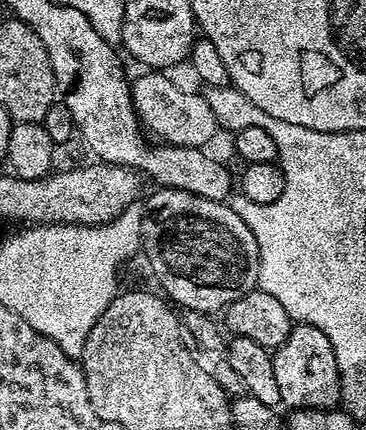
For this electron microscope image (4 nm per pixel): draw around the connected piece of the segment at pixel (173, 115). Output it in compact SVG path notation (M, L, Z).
M148 70L144 75L133 79L132 102L135 104L141 127L151 137L156 136L157 141L167 145L200 149L207 147L220 130L210 102L201 93L198 95L182 90L168 76L161 71Z

